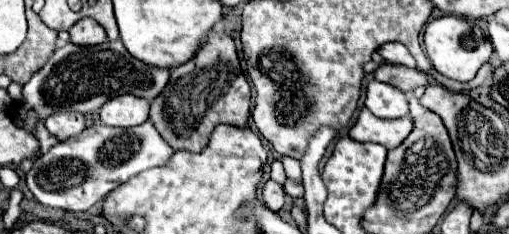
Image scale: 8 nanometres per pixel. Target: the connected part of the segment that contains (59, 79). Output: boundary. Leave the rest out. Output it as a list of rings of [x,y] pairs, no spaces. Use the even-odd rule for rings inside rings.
[[[106,41],[92,47],[82,47],[68,43],[54,51],[48,63],[32,75],[32,79],[22,87],[22,101],[16,103],[18,121],[16,127],[34,135],[36,123],[54,113],[78,111],[92,113],[98,111],[108,99],[118,95],[136,95],[148,101],[154,101],[156,95],[166,87],[170,79],[168,69],[152,67],[136,57],[132,57],[122,41]]]

